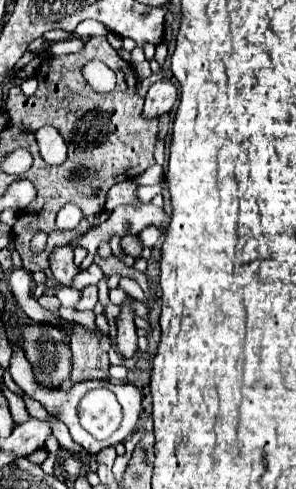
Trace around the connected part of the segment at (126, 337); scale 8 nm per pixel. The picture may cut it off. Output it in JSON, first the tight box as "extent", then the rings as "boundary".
{"extent":[117,297,137,359],"boundary":[[[127,297],[123,301],[123,311],[119,317],[119,329],[117,329],[117,351],[123,359],[131,359],[137,353],[137,333],[135,333],[135,323],[133,323],[133,311],[131,311],[131,303],[135,299]]]}

